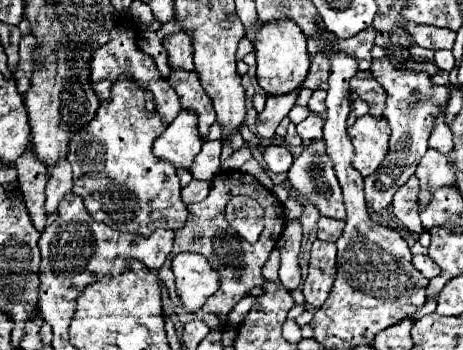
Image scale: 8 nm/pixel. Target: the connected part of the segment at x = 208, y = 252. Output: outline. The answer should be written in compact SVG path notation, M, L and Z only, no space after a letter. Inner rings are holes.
M225 170L225 172L221 172L221 174L217 174L213 178L211 192L209 192L207 198L203 202L189 204L187 208L189 208L189 220L181 230L175 232L175 244L173 244L173 250L167 256L165 264L159 270L159 280L163 280L165 288L169 290L173 308L175 308L181 322L189 322L189 320L197 318L197 320L203 320L211 330L221 332L225 328L225 320L227 320L229 312L233 310L233 306L241 298L245 298L253 288L265 284L265 278L261 276L261 268L269 260L269 254L275 248L275 244L277 244L277 240L279 240L279 236L283 232L283 226L285 226L285 218L281 216L283 204L255 176L241 174L239 170ZM233 194L245 194L249 198L255 198L255 200L259 200L261 208L265 210L265 228L261 232L259 242L255 242L255 244L249 244L249 242L241 240L241 236L233 232L233 228L227 224L227 220L223 216L225 204L227 204L227 200L233 198ZM179 252L199 252L201 256L205 256L209 260L209 264L213 264L215 272L219 272L219 280L221 280L219 290L213 296L209 296L205 306L195 314L187 314L181 308L179 298L175 294L175 278L173 278L173 272L171 272L171 260Z

